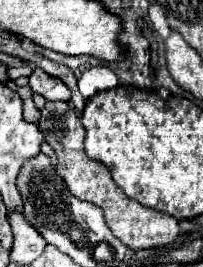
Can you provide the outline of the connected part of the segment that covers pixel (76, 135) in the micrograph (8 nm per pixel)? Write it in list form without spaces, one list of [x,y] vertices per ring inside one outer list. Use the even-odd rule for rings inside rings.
[[[47,102],[41,110],[39,128],[45,134],[45,140],[55,148],[57,152],[57,176],[63,180],[65,188],[79,200],[85,200],[89,204],[95,204],[103,210],[105,222],[111,228],[111,232],[131,250],[143,250],[143,248],[161,248],[171,244],[179,236],[179,226],[173,216],[167,216],[165,212],[145,208],[143,204],[129,200],[123,190],[113,182],[109,170],[97,162],[91,160],[83,150],[83,138],[85,130],[79,116],[75,114],[75,108],[69,102]]]

